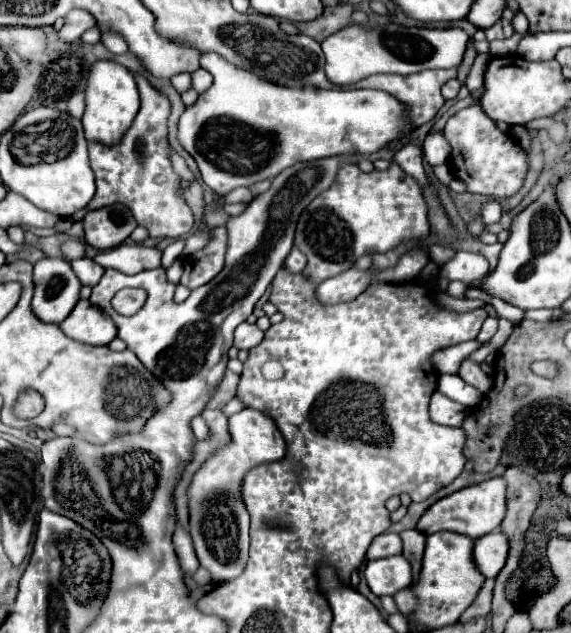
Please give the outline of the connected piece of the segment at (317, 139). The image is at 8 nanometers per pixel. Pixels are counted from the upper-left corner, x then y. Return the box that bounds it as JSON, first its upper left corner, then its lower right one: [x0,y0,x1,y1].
[179,53,413,195]

